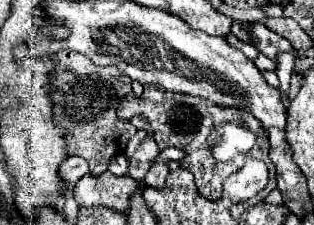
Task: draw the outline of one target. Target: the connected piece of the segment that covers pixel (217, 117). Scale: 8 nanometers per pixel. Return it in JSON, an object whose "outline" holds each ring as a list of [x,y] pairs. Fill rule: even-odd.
{"outline":[[[145,85],[141,97],[129,95],[117,105],[117,115],[121,119],[131,119],[133,115],[145,115],[149,119],[151,129],[155,131],[155,141],[159,149],[167,147],[185,149],[187,157],[181,161],[181,167],[193,173],[199,193],[207,199],[219,199],[223,181],[243,167],[245,155],[263,159],[265,165],[269,167],[269,183],[265,187],[265,195],[277,187],[275,165],[269,159],[269,139],[261,127],[257,131],[249,129],[249,123],[259,121],[255,121],[251,113],[243,113],[243,109],[223,109],[221,105],[211,105],[209,101],[203,101],[203,97],[167,93],[157,85]],[[249,133],[255,133],[253,147]]]}

